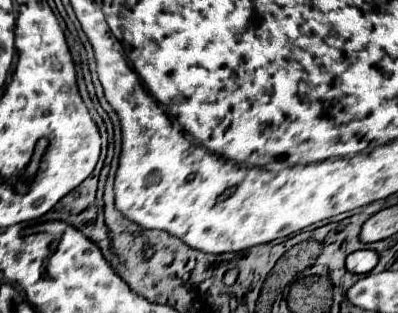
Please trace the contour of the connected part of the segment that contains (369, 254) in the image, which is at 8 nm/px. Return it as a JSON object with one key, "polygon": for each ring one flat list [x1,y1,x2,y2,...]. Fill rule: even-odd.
{"polygon":[[356,250,356,252,348,254,346,268,354,274,366,274,378,264,378,260,380,260,380,256,374,250]]}

